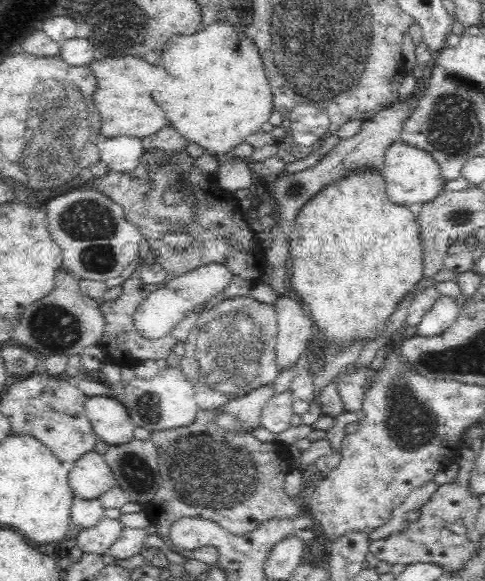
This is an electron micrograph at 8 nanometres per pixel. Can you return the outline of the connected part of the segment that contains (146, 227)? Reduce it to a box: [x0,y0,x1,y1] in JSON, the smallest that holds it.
[92,149,265,308]

